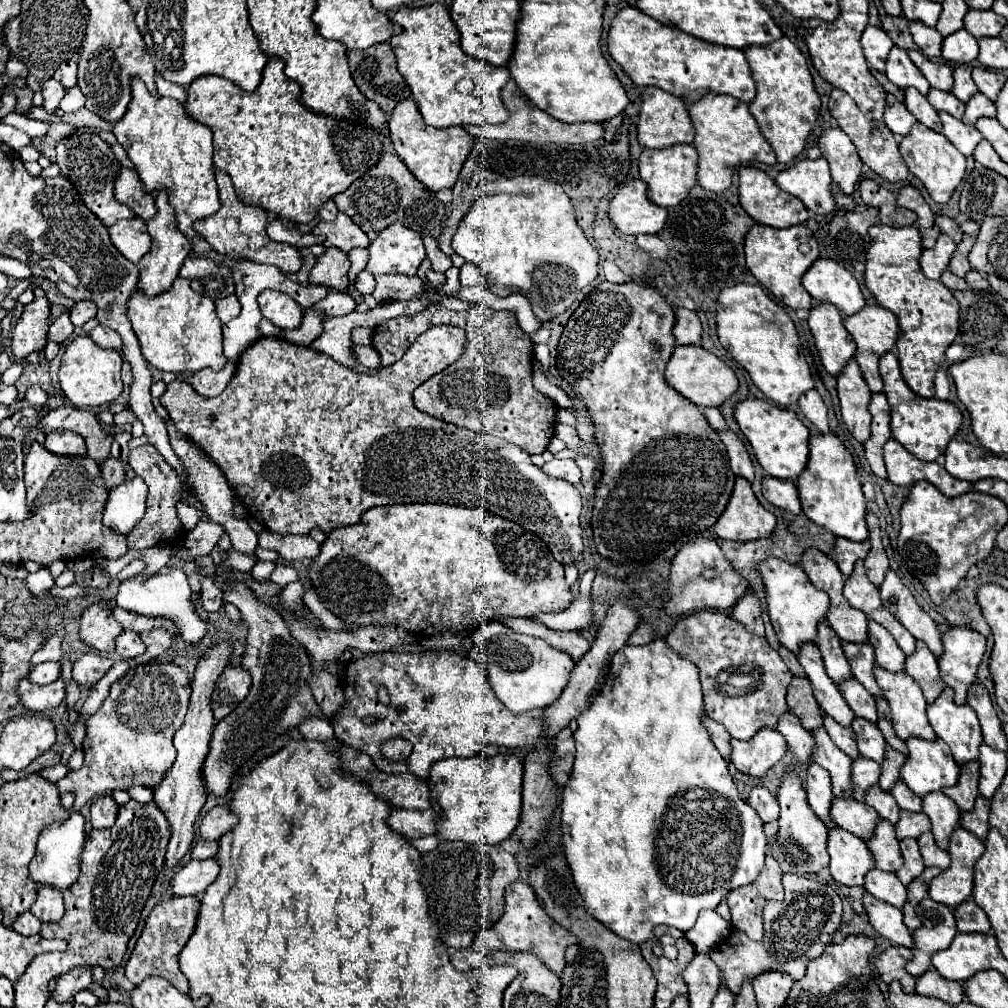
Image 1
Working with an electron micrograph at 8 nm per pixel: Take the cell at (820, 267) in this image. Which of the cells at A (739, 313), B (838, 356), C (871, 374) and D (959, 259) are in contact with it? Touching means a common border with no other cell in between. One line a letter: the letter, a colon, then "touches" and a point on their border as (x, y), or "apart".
A: apart
B: touches (831, 304)
C: touches (856, 313)
D: apart

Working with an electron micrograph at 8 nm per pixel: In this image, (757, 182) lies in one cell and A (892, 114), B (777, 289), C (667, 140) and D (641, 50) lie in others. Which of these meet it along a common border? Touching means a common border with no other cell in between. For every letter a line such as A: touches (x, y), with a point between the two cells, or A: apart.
A: apart
B: touches (779, 227)
C: apart
D: apart

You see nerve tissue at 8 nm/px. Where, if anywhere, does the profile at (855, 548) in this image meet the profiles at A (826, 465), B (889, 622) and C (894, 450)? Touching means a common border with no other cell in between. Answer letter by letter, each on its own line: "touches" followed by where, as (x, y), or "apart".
A: touches (851, 540)
B: touches (853, 567)
C: apart

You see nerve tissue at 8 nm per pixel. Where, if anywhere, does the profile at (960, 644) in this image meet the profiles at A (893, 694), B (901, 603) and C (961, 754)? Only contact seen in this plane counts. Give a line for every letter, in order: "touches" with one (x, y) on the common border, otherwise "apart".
A: apart
B: touches (943, 645)
C: touches (954, 697)

